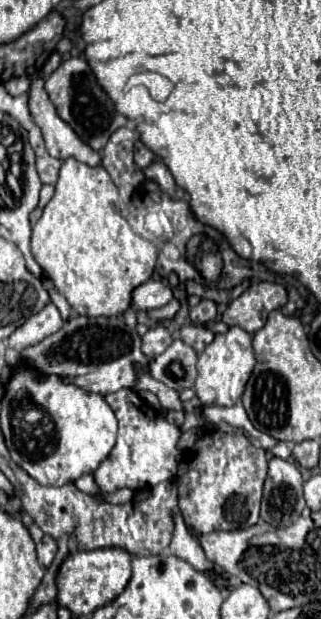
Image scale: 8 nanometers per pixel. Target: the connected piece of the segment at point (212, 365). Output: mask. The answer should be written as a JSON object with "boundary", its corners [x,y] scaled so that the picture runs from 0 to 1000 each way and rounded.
{"boundary":[[[720,528],[695,541],[670,541],[664,554],[639,561],[614,583],[614,616],[607,635],[626,651],[639,654],[682,654],[682,658],[726,658],[751,648],[757,628],[782,609],[794,590],[794,574],[782,561],[782,544],[751,528]]]}

